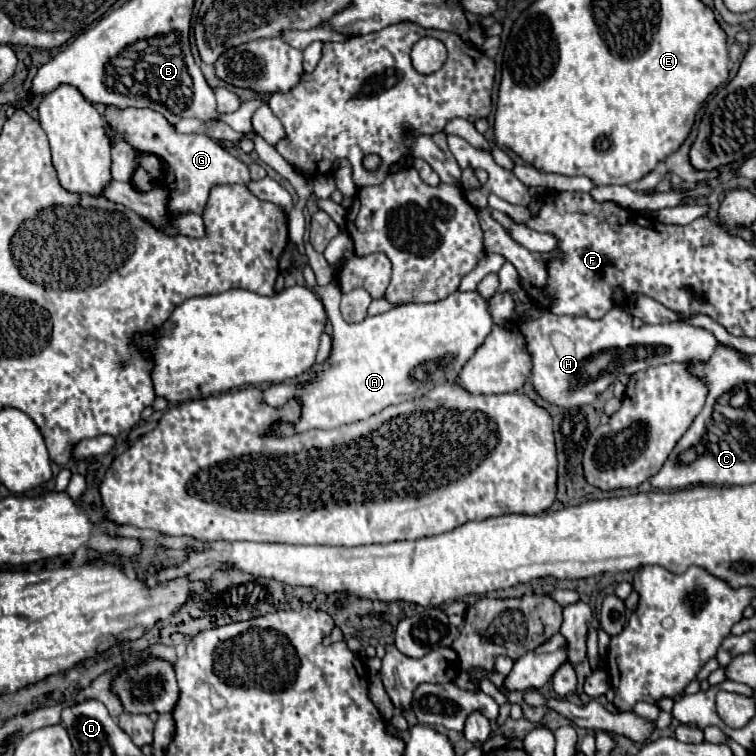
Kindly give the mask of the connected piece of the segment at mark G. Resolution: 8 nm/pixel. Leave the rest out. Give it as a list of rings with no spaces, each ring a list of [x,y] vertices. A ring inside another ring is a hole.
[[[105,108],[105,122],[135,150],[153,152],[173,168],[177,178],[177,188],[171,192],[169,200],[169,212],[173,214],[201,214],[209,198],[209,190],[215,184],[247,184],[251,180],[249,168],[241,160],[225,152],[217,142],[201,134],[179,134],[175,126],[165,120],[165,116],[149,108]]]

